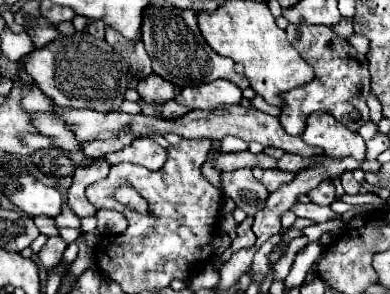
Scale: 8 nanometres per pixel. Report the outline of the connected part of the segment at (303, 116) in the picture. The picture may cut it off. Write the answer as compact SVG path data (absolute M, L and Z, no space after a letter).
M289 24L285 32L287 32L287 40L291 42L291 46L315 70L313 82L293 88L283 94L285 106L281 108L279 122L283 124L285 132L291 136L301 136L309 114L313 114L317 110L333 114L339 122L343 122L351 130L359 130L369 120L369 108L365 104L365 100L371 92L371 88L369 88L371 76L369 76L369 68L367 68L367 58L363 54L359 54L345 38L335 36L333 30L327 26Z

